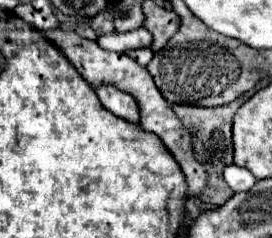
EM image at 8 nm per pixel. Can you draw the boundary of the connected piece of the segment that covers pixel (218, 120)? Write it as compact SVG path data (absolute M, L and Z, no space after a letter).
M249 94L239 96L237 100L233 100L231 104L225 106L217 106L217 108L201 108L201 106L173 106L175 114L181 118L181 122L185 124L185 128L191 132L191 140L193 140L193 148L195 148L195 156L197 160L205 166L207 174L209 174L209 182L205 192L201 194L201 200L209 206L221 206L225 200L229 200L229 194L233 194L233 190L229 188L229 184L223 180L223 168L229 166L233 162L233 142L231 142L231 120L237 112L237 108L247 100Z

